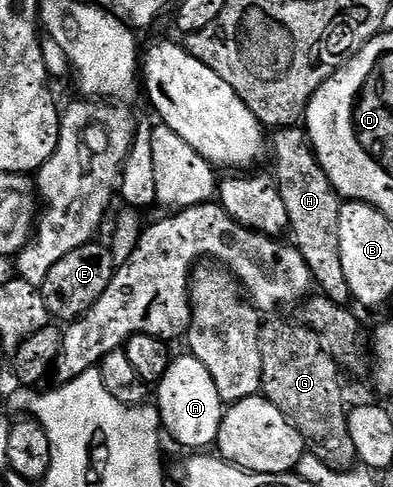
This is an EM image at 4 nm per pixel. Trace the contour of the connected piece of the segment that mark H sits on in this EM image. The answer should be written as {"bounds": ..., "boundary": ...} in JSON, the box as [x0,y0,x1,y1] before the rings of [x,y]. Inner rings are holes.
{"bounds":[267,125,351,306],"boundary":[[[300,125],[274,129],[267,142],[267,154],[270,159],[273,157],[271,173],[277,182],[279,196],[283,196],[283,205],[287,207],[292,245],[296,246],[303,260],[307,260],[316,289],[335,304],[349,306],[351,288],[347,288],[343,260],[339,260],[339,212],[343,199],[331,180],[327,180],[327,172],[323,172],[319,164],[308,133]]]}

